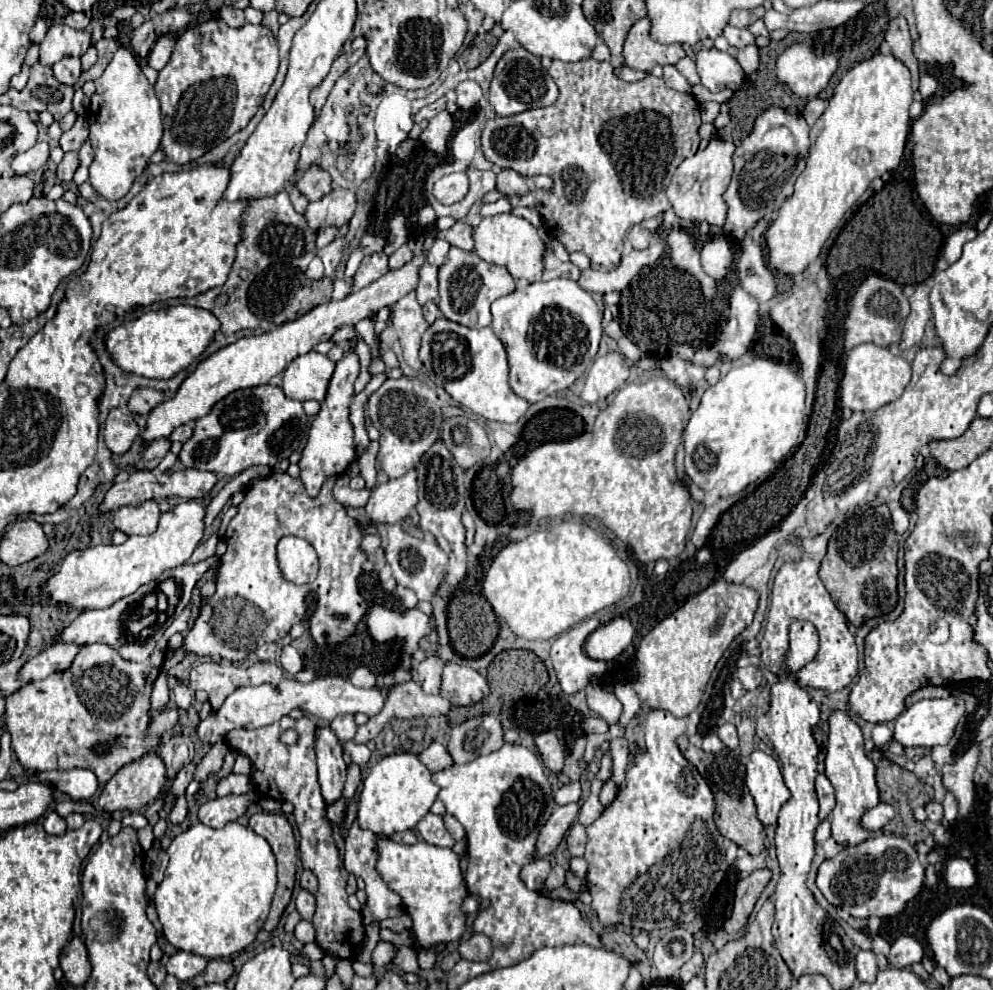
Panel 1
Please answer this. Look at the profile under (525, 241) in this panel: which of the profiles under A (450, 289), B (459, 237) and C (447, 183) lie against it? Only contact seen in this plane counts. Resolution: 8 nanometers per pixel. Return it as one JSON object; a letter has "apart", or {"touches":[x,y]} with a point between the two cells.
{"A":{"touches":[496,264]},"B":{"touches":[473,238]},"C":"apart"}

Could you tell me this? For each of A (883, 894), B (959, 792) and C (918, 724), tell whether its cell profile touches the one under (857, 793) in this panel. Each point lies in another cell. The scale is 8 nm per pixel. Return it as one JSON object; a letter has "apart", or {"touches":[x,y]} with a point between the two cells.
{"A":{"touches":[862,841]},"B":"apart","C":"apart"}

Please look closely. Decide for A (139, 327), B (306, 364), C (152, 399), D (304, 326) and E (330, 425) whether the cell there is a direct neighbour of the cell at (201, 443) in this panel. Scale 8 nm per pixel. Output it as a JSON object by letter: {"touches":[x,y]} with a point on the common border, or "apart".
{"A":"apart","B":{"touches":[288,397]},"C":"apart","D":{"touches":[226,396]},"E":{"touches":[306,437]}}

